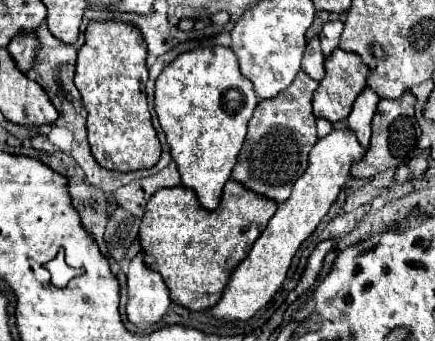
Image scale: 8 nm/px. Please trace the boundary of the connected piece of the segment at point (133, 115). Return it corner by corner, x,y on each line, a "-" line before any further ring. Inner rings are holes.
118,20
90,22
86,28
86,42
78,50
74,84
88,110
88,142
102,168
132,172
152,168
158,162
160,142
146,104
146,80
146,40
140,28

